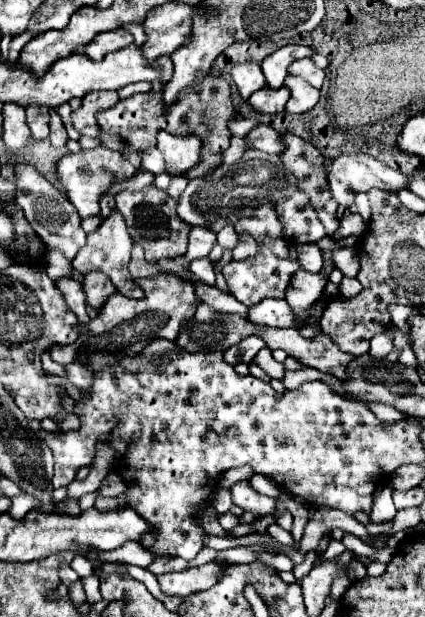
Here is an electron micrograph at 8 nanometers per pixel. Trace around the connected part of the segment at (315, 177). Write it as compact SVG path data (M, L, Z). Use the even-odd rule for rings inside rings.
M286 134L286 136L282 136L280 140L282 140L282 144L284 144L284 152L280 154L284 166L300 180L298 188L310 196L310 206L318 212L318 220L326 226L328 236L332 236L332 232L338 228L338 216L336 216L338 204L332 200L332 196L330 196L328 188L326 188L326 158L324 158L310 142L302 140L300 136Z

